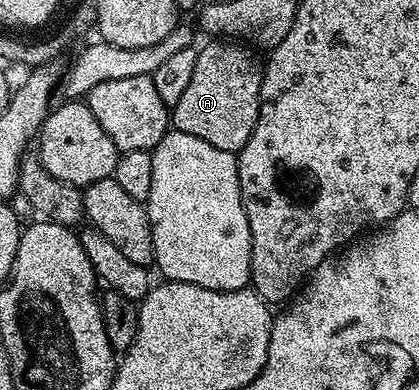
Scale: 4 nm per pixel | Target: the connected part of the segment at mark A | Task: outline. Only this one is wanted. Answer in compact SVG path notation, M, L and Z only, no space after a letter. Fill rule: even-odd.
M209 41L197 52L195 70L183 97L171 108L171 123L174 128L183 133L191 133L191 137L199 137L199 141L207 141L207 145L215 145L215 149L238 152L251 137L257 124L261 108L261 73L262 60L252 55L254 52L248 46L237 41Z

